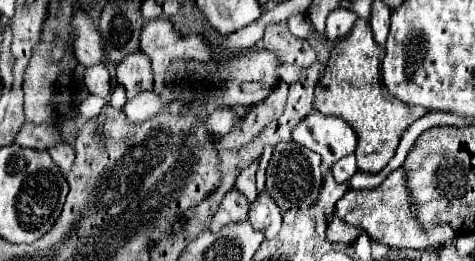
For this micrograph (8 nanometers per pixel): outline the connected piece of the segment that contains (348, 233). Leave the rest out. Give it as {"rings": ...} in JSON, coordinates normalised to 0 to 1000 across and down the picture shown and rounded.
{"rings":[[[705,816],[697,824],[693,854],[688,854],[688,923],[697,931],[743,931],[752,908],[760,900],[760,877],[726,854],[718,831],[709,831]]]}

